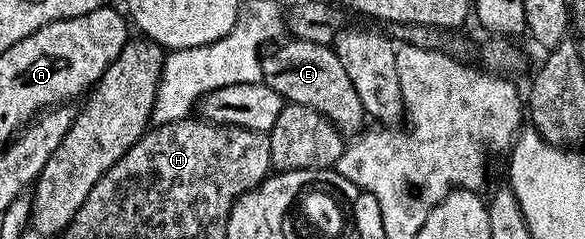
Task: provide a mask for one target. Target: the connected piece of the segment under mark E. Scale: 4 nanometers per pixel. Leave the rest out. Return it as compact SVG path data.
M290 37L288 41L277 44L282 46L274 45L270 54L269 51L262 53L262 79L268 86L275 88L275 92L279 92L279 96L283 96L286 103L294 102L315 108L323 117L329 119L342 135L356 135L362 129L360 126L361 118L363 119L359 92L355 92L355 84L351 84L351 79L343 69L343 64L339 64L339 56L332 46L294 37Z

